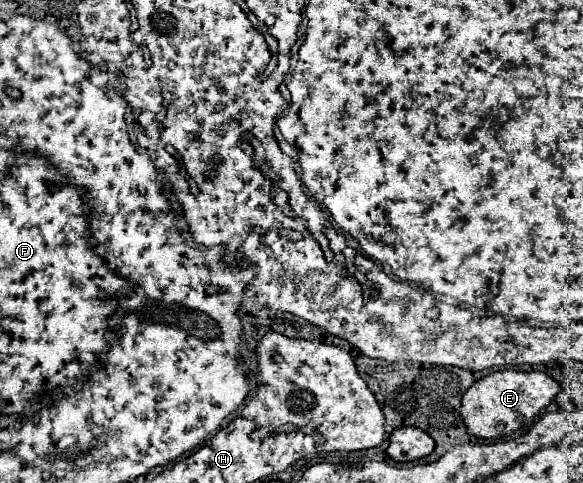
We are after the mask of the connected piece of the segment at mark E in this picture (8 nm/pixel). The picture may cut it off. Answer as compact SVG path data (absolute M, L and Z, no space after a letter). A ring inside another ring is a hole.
M502 370L492 372L462 396L462 418L472 436L478 438L502 438L512 432L524 428L524 424L532 422L550 402L554 402L560 394L562 386L544 372L518 372L518 370Z

